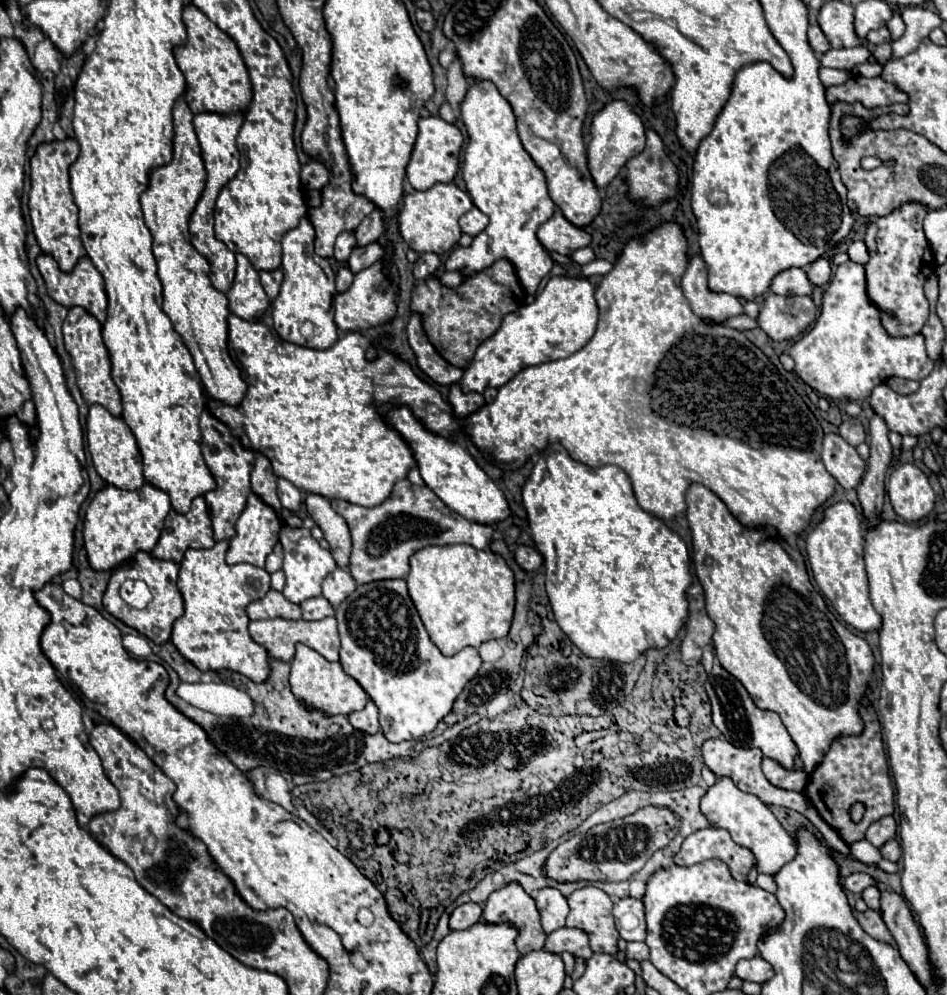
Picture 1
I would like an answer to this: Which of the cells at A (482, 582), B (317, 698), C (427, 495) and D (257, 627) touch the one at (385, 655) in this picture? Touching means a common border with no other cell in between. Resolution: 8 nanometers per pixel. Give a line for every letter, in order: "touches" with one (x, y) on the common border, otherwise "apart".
A: touches (426, 629)
B: touches (354, 679)
C: touches (381, 580)
D: touches (339, 637)

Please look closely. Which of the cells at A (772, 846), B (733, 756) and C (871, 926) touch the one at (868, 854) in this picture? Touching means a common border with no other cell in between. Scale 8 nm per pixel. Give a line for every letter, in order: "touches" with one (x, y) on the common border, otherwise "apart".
A: apart
B: touches (850, 853)
C: apart

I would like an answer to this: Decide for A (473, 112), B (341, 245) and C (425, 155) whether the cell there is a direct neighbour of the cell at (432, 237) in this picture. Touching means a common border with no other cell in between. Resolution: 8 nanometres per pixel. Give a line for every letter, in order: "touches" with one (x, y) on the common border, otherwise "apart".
A: touches (469, 195)
B: apart
C: touches (435, 184)

